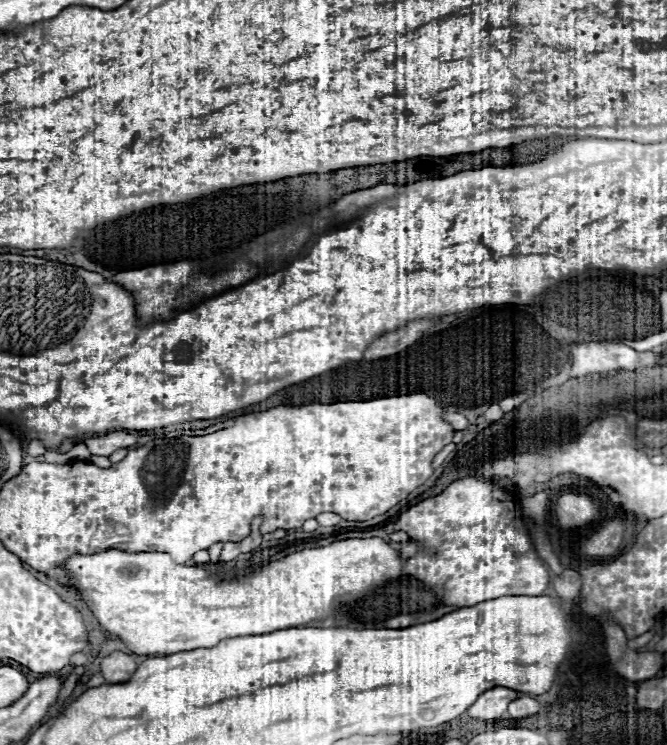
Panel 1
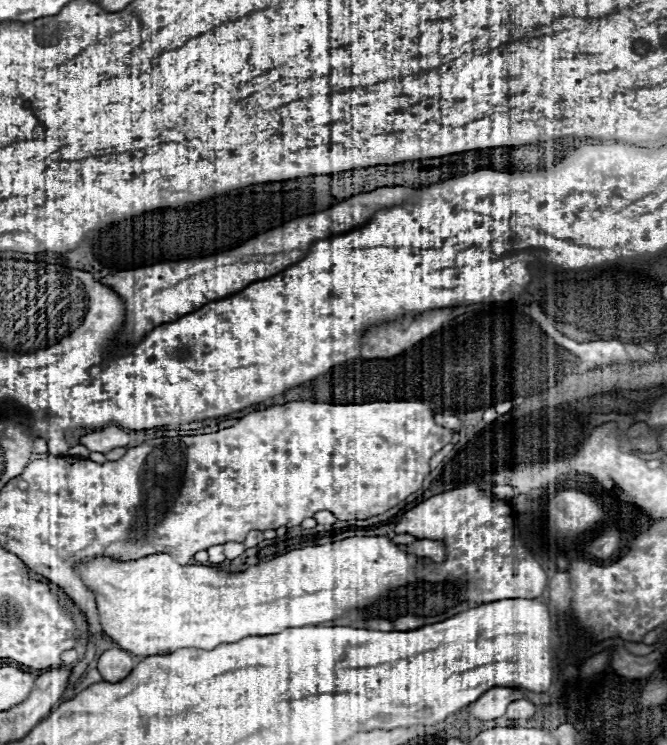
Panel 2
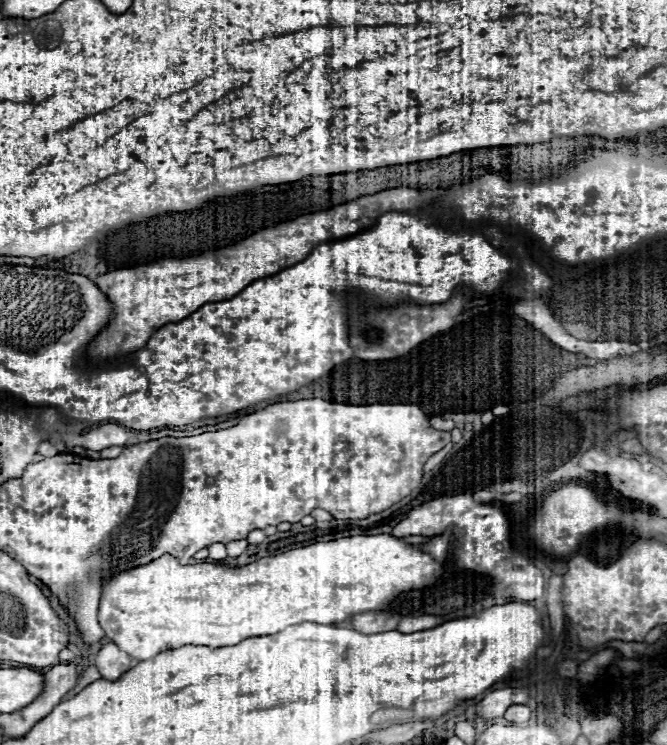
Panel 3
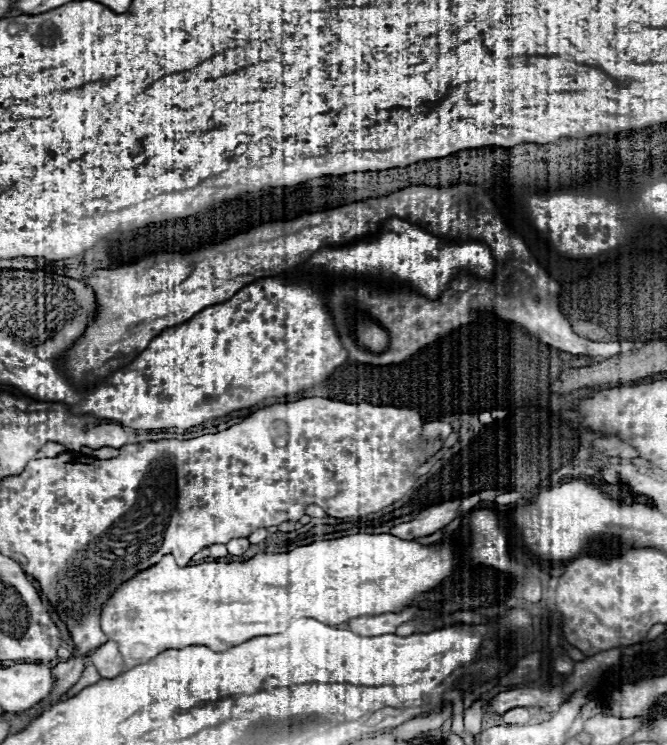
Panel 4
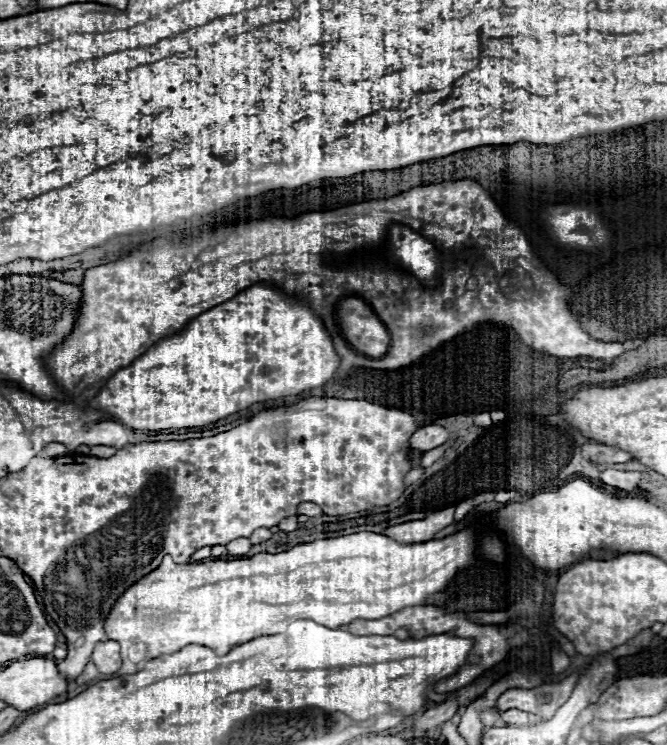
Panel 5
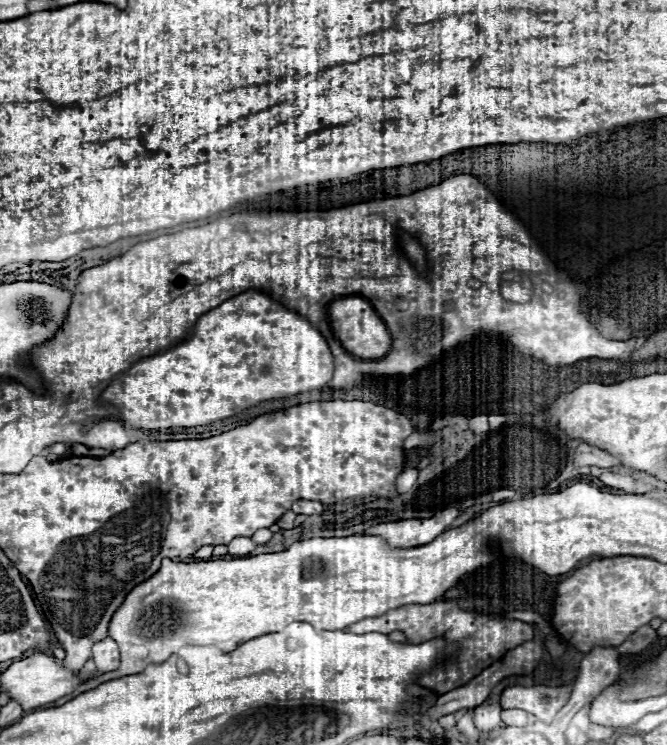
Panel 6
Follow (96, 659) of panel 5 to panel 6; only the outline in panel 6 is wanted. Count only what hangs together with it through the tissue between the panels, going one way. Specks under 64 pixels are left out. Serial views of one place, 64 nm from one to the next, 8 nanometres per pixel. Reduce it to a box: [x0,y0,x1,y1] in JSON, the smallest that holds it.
[92,638,120,672]

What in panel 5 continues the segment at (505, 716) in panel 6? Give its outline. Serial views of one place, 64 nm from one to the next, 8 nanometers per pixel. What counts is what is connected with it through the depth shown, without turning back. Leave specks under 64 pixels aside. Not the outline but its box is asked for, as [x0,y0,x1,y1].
[502,708,528,724]

